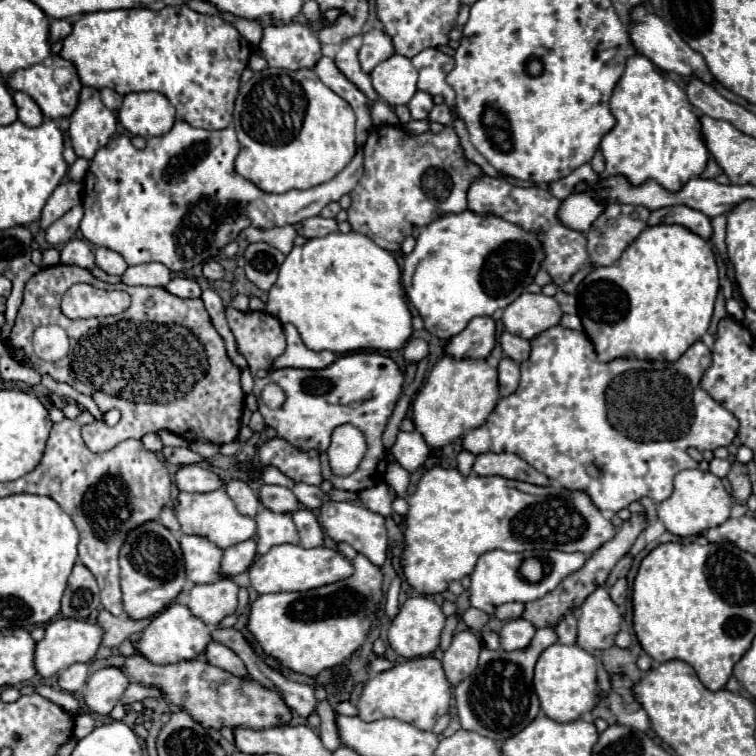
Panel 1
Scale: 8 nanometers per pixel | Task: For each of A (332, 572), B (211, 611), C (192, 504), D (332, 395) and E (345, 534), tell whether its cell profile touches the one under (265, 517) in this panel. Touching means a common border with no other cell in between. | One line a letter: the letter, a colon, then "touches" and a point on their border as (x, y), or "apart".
A: touches (275, 546)
B: apart
C: touches (256, 527)
D: apart
E: apart

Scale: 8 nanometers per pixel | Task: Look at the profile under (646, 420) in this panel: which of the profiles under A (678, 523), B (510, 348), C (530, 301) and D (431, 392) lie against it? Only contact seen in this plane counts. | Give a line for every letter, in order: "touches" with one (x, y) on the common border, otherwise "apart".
A: touches (673, 483)
B: touches (529, 353)
C: touches (544, 330)
D: touches (485, 421)

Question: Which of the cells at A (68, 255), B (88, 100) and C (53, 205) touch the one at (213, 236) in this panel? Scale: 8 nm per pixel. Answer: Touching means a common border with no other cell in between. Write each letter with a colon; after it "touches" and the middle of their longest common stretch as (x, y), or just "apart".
A: touches (90, 242)
B: touches (102, 148)
C: touches (81, 193)

